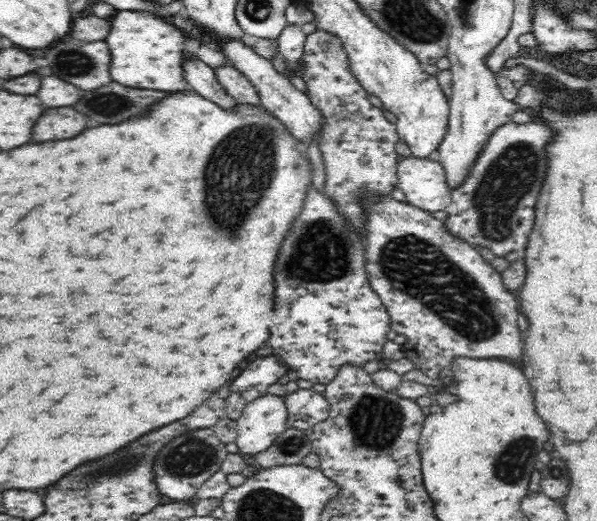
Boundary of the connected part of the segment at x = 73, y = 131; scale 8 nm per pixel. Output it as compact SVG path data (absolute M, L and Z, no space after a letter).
M73 107L47 109L33 127L33 141L59 141L77 137L87 129L87 117Z

